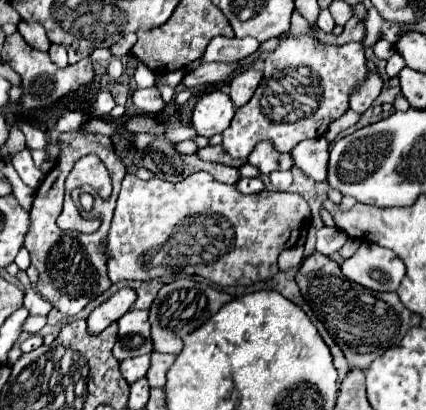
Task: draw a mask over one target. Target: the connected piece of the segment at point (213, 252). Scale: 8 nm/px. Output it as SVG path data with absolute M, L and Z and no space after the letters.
M195 172L179 184L159 178L139 180L127 174L117 200L111 230L107 234L107 272L111 282L121 280L153 280L159 276L173 276L185 272L199 274L219 286L249 286L253 282L269 280L279 272L277 258L285 248L297 244L301 226L309 216L309 206L299 194L271 192L241 194L235 186L217 182L207 172Z

